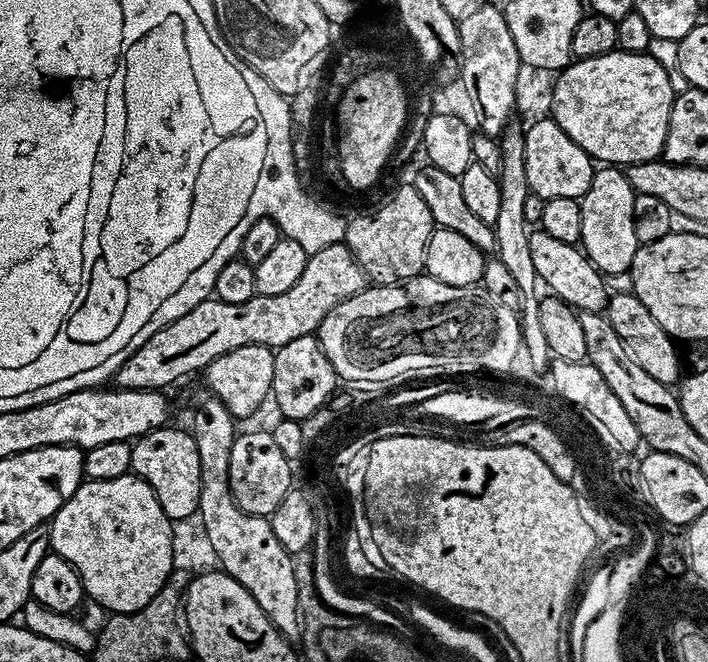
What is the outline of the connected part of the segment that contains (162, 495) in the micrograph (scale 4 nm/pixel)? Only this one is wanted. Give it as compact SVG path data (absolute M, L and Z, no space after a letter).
M165 426L147 432L132 444L132 472L145 480L154 490L158 502L168 519L195 517L200 510L202 494L202 466L198 466L198 446L194 446L191 431Z

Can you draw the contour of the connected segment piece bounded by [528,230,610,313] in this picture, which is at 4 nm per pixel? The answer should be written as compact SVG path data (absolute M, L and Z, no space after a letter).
M539 230L529 231L530 259L534 261L536 279L541 285L548 287L547 291L559 300L565 300L582 312L604 312L608 307L610 289L607 288L606 277L588 261L587 256L577 245L558 242L558 238L550 238L550 234Z

